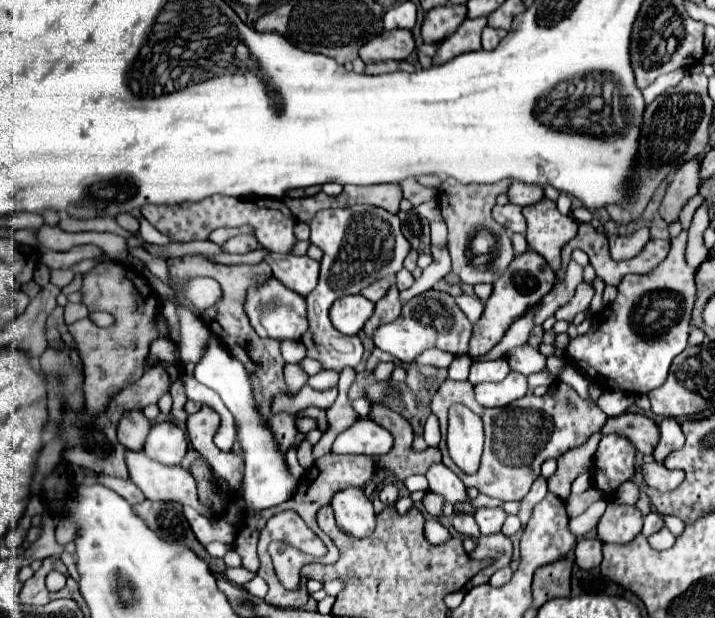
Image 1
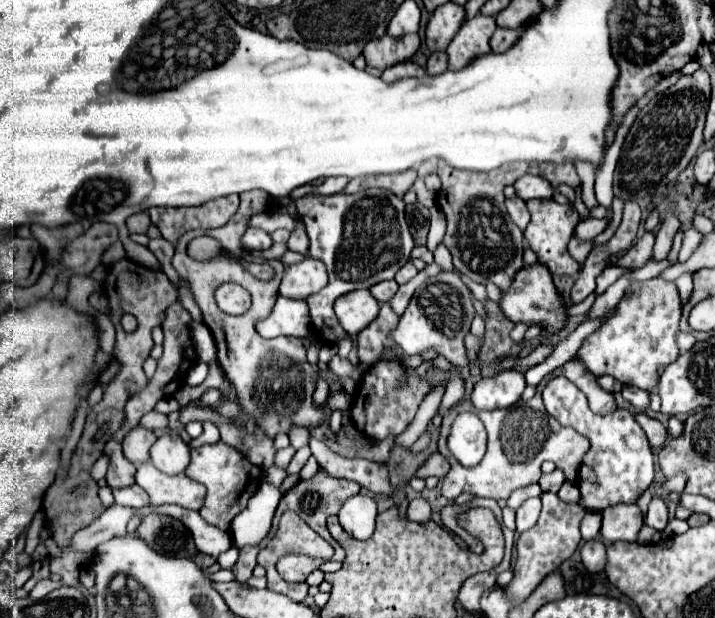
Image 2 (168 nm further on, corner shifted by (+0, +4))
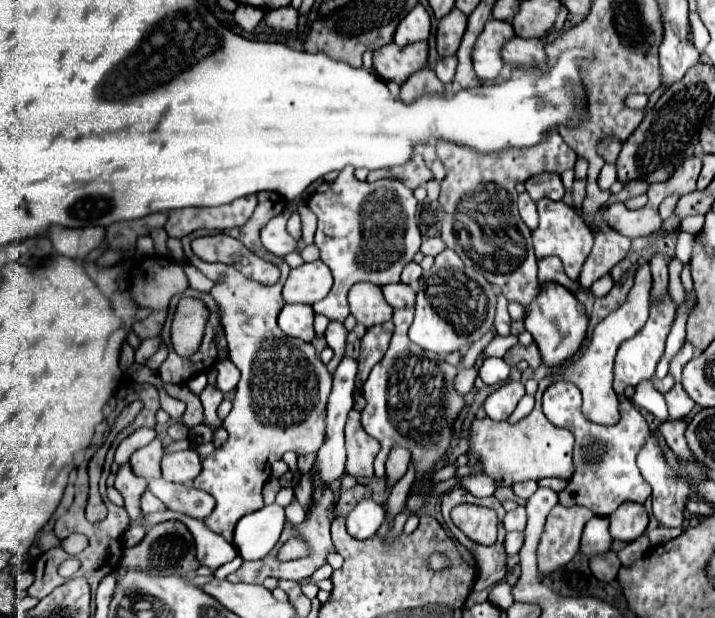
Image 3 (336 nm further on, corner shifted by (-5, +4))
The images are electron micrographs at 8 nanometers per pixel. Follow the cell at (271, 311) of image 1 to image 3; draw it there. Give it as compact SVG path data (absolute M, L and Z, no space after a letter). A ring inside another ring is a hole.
M285 305L279 313L279 327L289 337L299 337L303 341L313 341L313 309L311 305Z

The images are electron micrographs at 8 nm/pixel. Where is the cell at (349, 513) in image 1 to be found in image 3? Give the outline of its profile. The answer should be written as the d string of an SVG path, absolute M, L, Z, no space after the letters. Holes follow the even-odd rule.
M361 499L347 515L347 531L351 537L363 541L377 533L385 521L385 509L373 499Z

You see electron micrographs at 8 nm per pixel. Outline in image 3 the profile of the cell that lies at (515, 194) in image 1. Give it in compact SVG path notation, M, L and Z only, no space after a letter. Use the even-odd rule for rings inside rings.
M539 173L539 175L533 175L531 179L525 181L525 189L529 193L529 197L533 201L539 201L543 197L549 197L553 201L561 201L563 199L563 183L561 183L561 177L555 175L555 173Z

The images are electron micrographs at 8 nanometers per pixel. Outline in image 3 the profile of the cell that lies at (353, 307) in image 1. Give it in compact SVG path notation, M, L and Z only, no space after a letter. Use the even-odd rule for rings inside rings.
M357 283L349 291L349 307L351 315L363 327L373 327L385 323L393 315L393 307L381 295L381 289L371 283Z

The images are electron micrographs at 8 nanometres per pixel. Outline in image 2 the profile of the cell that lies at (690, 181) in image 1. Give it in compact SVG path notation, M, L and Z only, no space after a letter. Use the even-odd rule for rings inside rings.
M666 213L666 215L664 215L664 223L662 223L660 231L656 233L654 255L652 255L654 261L666 259L666 255L668 255L668 251L670 251L670 247L672 247L672 239L674 239L674 235L676 235L676 231L678 231L678 225L680 225L680 223L678 223L678 219L676 219L674 213Z

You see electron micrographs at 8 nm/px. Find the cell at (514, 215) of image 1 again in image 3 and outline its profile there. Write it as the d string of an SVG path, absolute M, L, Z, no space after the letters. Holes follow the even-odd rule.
M527 193L519 195L519 215L531 231L537 227L537 207L535 207L535 201Z

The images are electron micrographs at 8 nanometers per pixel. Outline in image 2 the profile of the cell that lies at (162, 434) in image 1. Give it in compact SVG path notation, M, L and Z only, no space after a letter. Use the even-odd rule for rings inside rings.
M162 433L150 449L150 459L156 469L166 471L168 475L178 475L184 473L190 463L190 449L178 435Z

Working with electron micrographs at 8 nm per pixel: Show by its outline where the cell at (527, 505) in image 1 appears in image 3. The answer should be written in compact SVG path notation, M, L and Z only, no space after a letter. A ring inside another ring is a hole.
M523 531L507 533L507 539L505 539L505 551L507 551L507 555L519 553L519 549L523 547L523 539L525 539L525 533Z

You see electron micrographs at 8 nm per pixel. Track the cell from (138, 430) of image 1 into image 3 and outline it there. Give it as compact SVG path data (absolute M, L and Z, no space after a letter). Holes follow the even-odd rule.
M153 439L149 445L137 449L131 455L129 463L131 463L135 475L145 477L145 479L157 479L157 477L161 477L161 469L159 469L161 457L163 457L163 445L159 439Z

